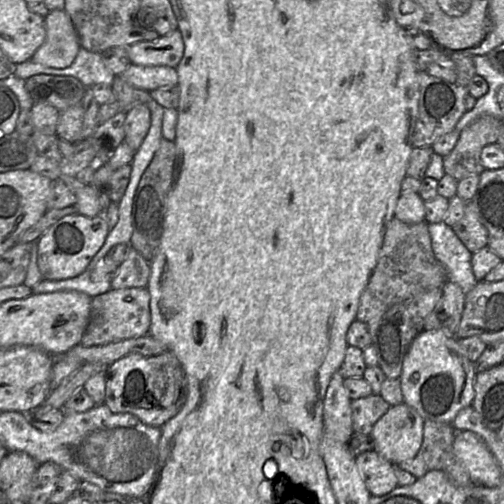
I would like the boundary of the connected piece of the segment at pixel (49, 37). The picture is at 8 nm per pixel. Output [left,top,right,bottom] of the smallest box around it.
[31,10,80,68]

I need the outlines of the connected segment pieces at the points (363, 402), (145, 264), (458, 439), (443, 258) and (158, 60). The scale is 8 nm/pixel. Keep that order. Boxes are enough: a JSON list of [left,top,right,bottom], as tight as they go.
[[351,395,391,435],[111,248,150,289],[453,431,501,488],[428,221,478,294],[128,29,184,68]]

